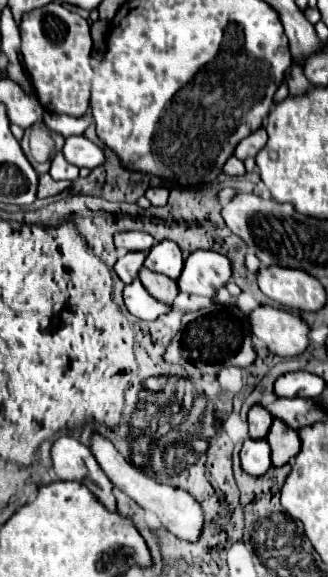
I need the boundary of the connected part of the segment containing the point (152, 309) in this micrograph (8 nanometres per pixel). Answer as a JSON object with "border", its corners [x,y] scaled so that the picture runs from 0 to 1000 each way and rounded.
{"border":[[[421,482],[378,499],[378,523],[384,523],[390,541],[409,544],[427,555],[476,555],[482,548],[494,548],[518,537],[518,530],[500,530],[494,523],[476,523],[439,503],[439,496]]]}

